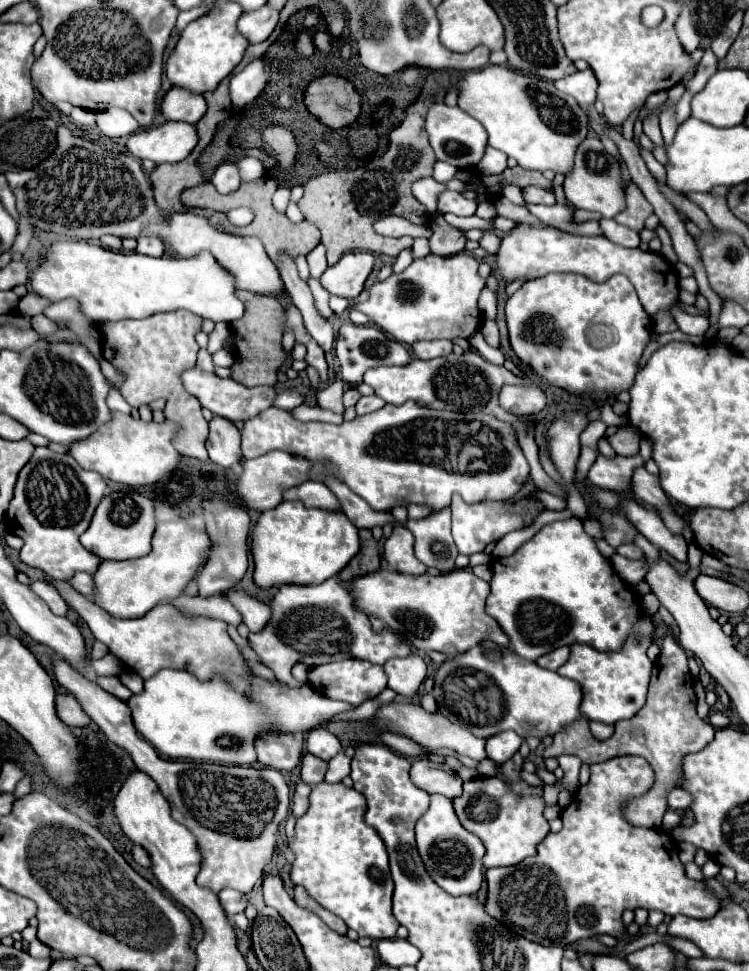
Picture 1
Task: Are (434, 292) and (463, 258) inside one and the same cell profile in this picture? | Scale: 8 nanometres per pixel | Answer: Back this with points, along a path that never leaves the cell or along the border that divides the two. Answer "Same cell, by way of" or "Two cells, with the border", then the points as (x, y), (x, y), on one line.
Same cell, by way of (451, 287)

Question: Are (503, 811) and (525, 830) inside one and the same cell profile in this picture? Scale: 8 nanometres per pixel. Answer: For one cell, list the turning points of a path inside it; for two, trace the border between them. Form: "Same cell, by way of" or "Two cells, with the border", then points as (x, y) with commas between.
Same cell, by way of (509, 825)

